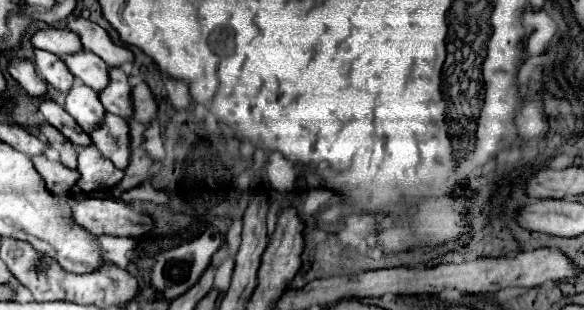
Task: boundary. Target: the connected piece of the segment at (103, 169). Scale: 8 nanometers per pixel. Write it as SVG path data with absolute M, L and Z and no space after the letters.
M94 146L80 150L78 172L80 172L78 188L88 194L112 188L124 178L124 172L118 170L108 158L102 158L98 154L98 148L94 148Z

